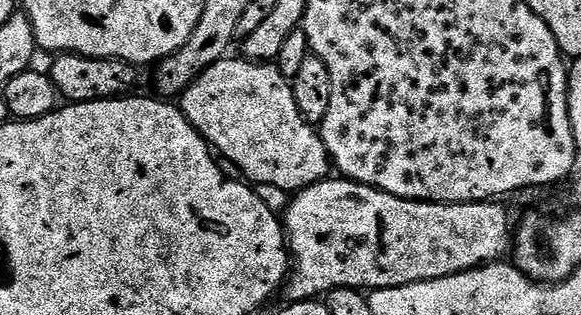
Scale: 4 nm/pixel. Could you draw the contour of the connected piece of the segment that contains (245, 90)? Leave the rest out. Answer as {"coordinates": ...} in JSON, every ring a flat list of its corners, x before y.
{"coordinates":[[230,55,212,63,212,67,203,71,183,91,180,108,192,127,198,130,198,134,219,158,227,157,243,173,239,174,255,186,275,185,293,195,307,185,315,185,317,181,329,178,332,166,321,132,315,126,309,125,300,107,296,107,293,84,282,74,277,64,234,56]]}

